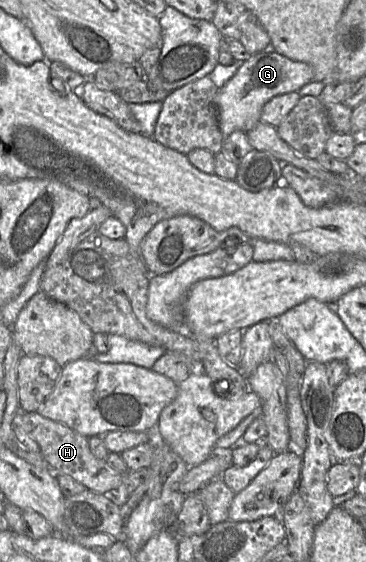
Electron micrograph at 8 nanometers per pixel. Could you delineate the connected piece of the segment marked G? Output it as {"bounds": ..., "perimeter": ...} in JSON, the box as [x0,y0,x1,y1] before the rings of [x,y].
{"bounds":[216,52,313,139],"perimeter":[[[259,52],[251,55],[236,74],[221,88],[216,97],[220,131],[226,139],[232,132],[248,132],[260,121],[263,106],[272,98],[289,92],[299,91],[313,81],[311,65],[291,60],[277,52]]]}

